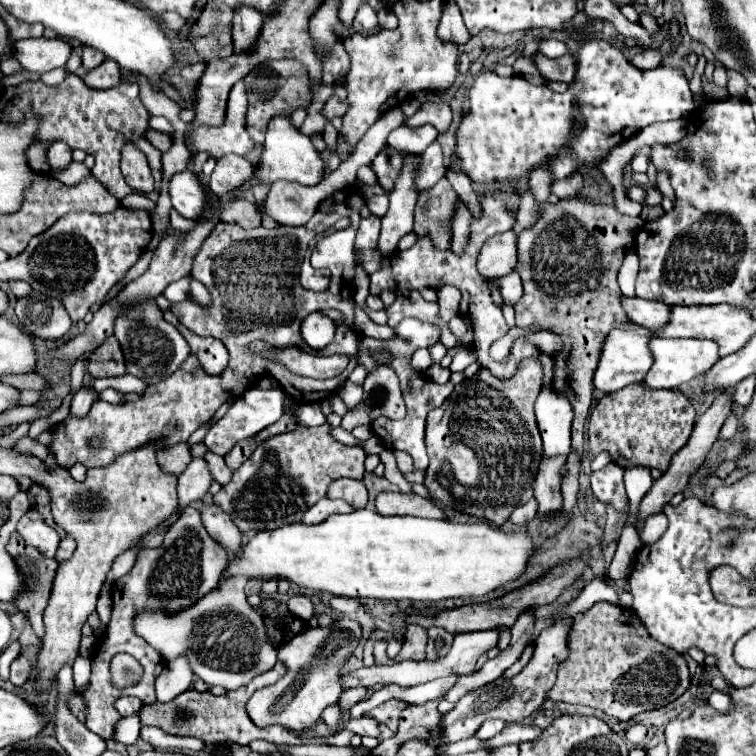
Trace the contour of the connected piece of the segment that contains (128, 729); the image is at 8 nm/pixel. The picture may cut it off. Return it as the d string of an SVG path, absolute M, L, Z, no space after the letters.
M131 716L131 718L123 718L117 728L115 728L115 734L113 734L113 740L117 742L123 742L123 744L135 744L137 738L139 738L139 716Z

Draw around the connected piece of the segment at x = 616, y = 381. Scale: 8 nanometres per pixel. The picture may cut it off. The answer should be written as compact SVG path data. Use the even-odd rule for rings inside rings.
M615 328L613 332L609 332L609 336L605 338L603 348L601 348L599 364L597 364L597 370L593 376L593 386L605 394L611 394L611 392L625 388L627 384L643 380L647 370L653 364L653 356L647 346L649 338L651 338L651 334L645 328L635 330L635 332L623 332L623 330Z

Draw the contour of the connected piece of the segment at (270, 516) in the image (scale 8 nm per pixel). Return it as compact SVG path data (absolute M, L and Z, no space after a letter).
M329 424L317 428L297 428L293 432L267 438L255 452L235 470L233 480L221 488L213 502L219 504L241 532L273 530L299 522L301 516L321 498L327 496L331 482L339 478L363 480L365 452L345 446L331 438Z

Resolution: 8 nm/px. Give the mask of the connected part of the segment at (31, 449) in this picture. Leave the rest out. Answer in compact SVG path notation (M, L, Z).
M21 438L21 440L15 444L15 448L19 448L19 450L21 450L21 454L37 456L37 458L41 458L41 460L45 460L49 453L47 446L37 444L37 442L35 442L35 440L31 440L31 438Z

